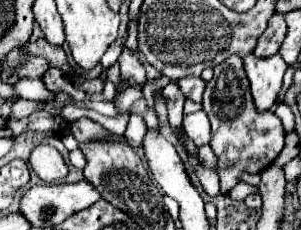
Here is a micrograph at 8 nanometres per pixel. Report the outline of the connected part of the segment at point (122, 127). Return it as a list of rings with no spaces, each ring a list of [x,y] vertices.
[[[85,114],[84,116],[90,119],[94,118],[93,121],[101,124],[104,128],[117,135],[124,134],[130,117],[129,115],[121,115],[114,118],[106,118],[103,115],[95,116],[92,114]]]

